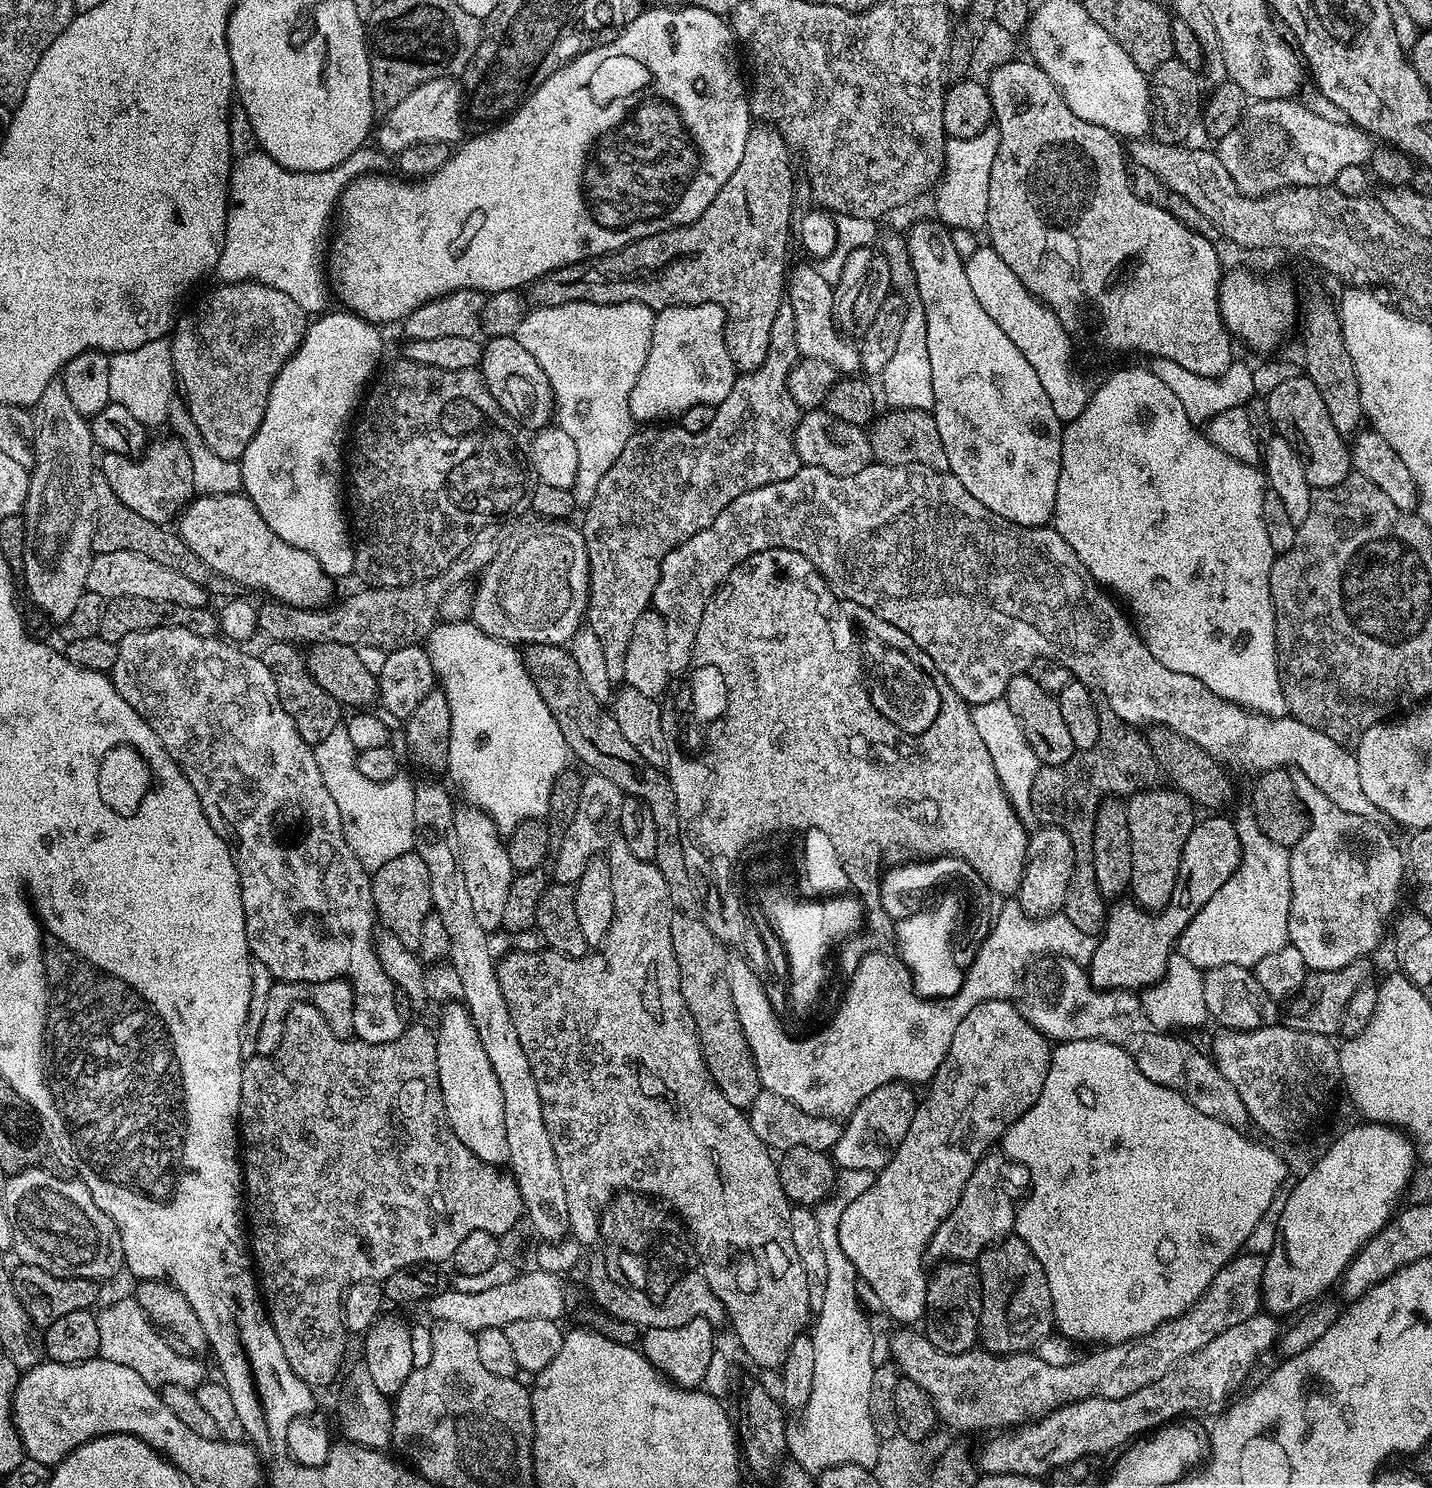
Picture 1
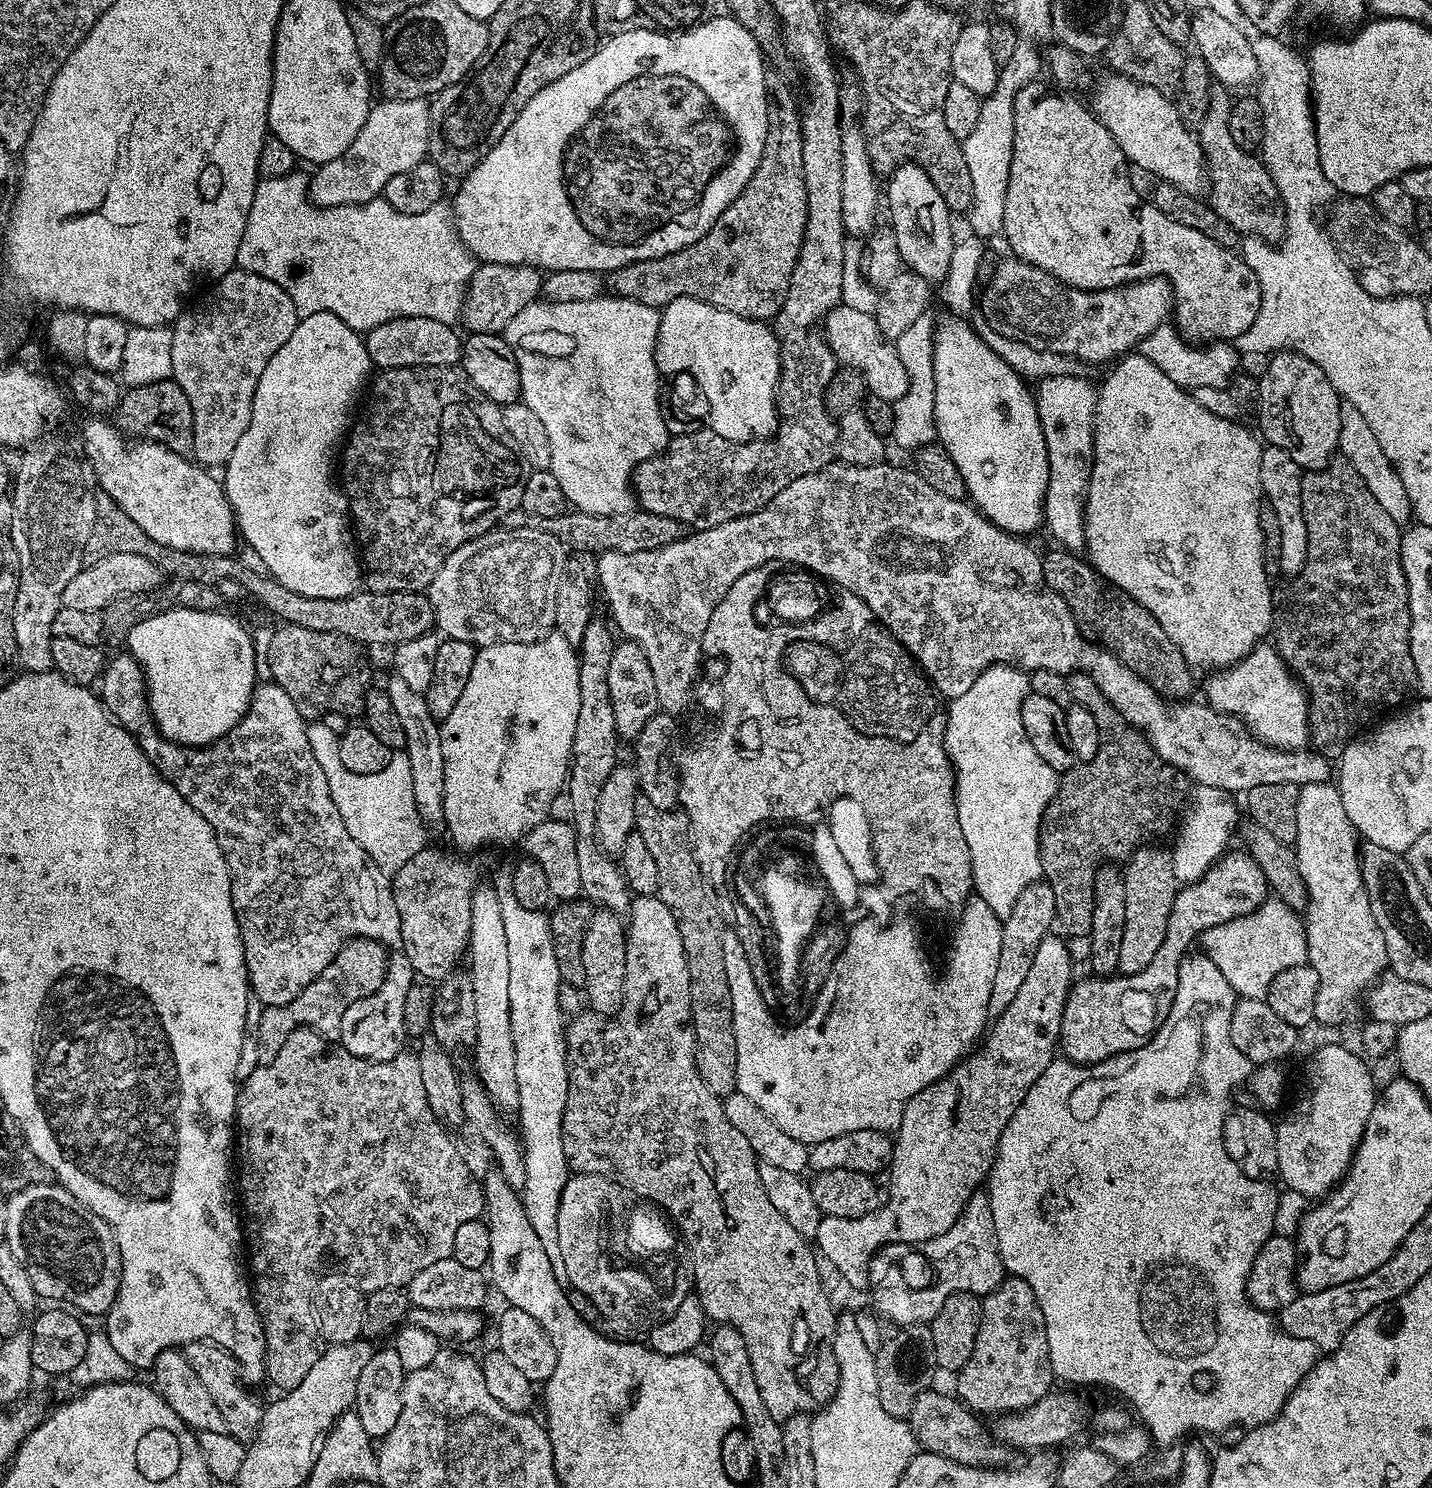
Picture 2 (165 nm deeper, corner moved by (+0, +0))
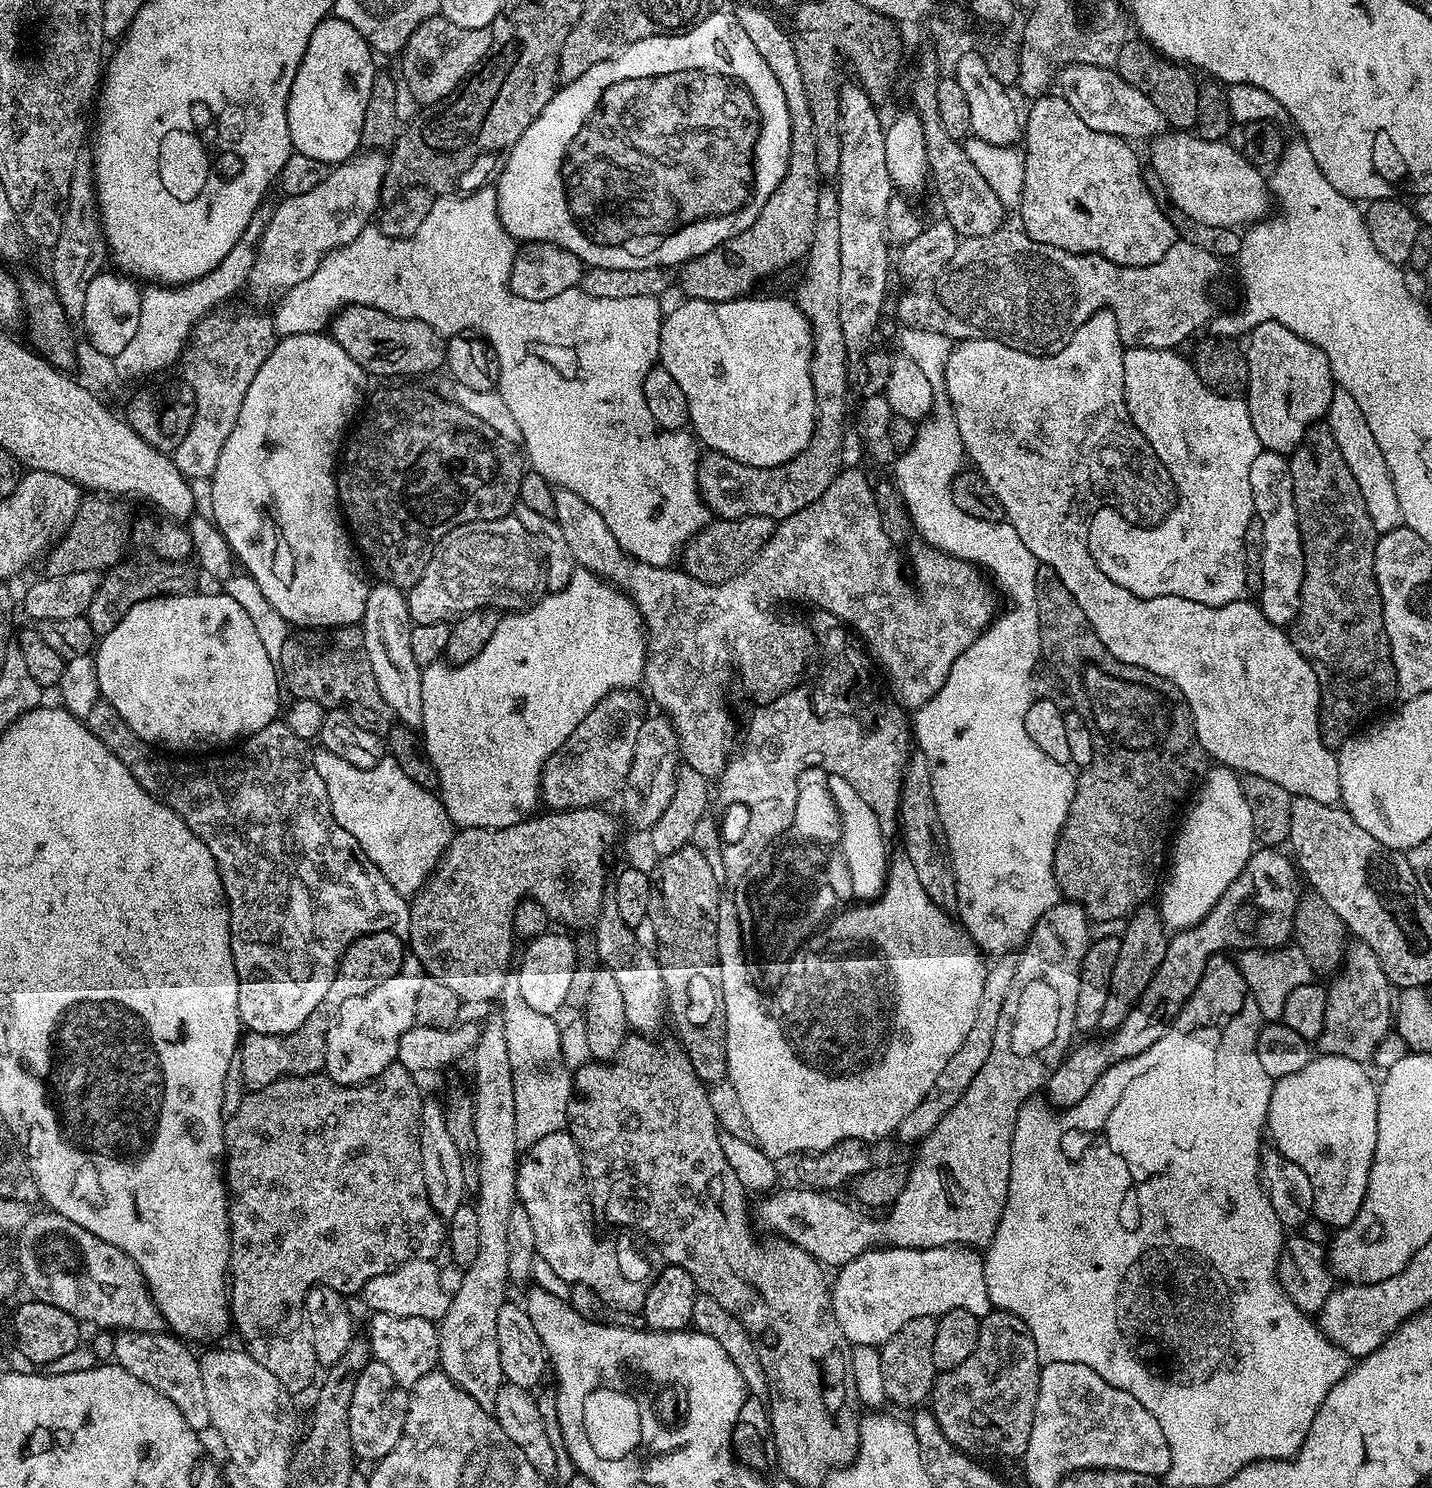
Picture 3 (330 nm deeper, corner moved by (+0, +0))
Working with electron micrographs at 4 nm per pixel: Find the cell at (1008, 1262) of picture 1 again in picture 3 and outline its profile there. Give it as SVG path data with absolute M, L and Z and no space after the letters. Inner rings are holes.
M989 1312L981 1319L978 1346L974 1346L970 1358L962 1366L954 1366L954 1370L939 1373L932 1386L930 1410L942 1434L955 1448L973 1458L1023 1457L1026 1442L1030 1442L1041 1367L1026 1322L1009 1312Z

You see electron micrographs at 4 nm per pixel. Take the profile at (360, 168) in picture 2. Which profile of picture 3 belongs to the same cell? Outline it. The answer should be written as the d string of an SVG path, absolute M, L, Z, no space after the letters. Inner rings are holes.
M360 150L357 151L355 156L351 156L348 160L344 160L342 163L335 165L335 167L329 171L328 176L322 178L322 182L318 182L318 186L314 186L314 190L306 190L306 194L284 196L283 199L281 199L281 204L278 206L275 205L275 207L272 208L272 217L268 220L268 223L265 224L264 233L260 235L260 243L255 247L256 261L250 270L248 283L246 285L247 291L252 291L253 298L260 304L266 303L267 300L273 299L272 301L275 301L278 294L287 292L289 288L298 286L300 282L306 282L306 278L310 278L310 274L314 274L314 270L318 270L321 260L323 260L329 252L333 252L335 248L341 248L350 242L354 242L354 238L358 238L358 234L362 234L362 230L373 223L374 217L377 215L378 209L381 207L382 201L380 199L380 189L384 187L384 175L386 174L387 169L388 161L383 151Z

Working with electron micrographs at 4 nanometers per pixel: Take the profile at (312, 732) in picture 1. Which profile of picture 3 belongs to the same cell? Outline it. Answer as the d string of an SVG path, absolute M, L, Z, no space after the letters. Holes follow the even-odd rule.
M359 627L305 628L289 631L283 643L278 663L282 684L298 700L313 700L325 710L346 706L346 711L358 726L387 737L388 731L397 723L386 698L374 682L374 670L370 670L370 658L366 658L364 633Z

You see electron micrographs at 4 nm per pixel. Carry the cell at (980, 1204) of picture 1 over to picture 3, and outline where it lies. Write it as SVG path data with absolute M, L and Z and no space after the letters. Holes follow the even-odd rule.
M873 1246L858 1258L839 1265L840 1272L830 1284L834 1318L849 1345L883 1346L899 1328L914 1318L939 1318L950 1310L970 1310L970 1314L985 1317L993 1311L987 1293L984 1258L977 1249L967 1246L947 1248L893 1248Z

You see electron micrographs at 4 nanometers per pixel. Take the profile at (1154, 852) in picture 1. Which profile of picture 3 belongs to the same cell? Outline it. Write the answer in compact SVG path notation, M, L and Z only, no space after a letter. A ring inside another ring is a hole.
M1152 906L1137 908L1124 926L1120 936L1118 962L1114 962L1114 974L1110 978L1110 994L1106 994L1106 1010L1102 1010L1100 1019L1099 1031L1104 1034L1119 1030L1126 1014L1130 1014L1130 1010L1142 998L1154 974L1158 974L1158 966L1162 966L1162 958L1166 958L1166 946L1170 939L1159 911Z

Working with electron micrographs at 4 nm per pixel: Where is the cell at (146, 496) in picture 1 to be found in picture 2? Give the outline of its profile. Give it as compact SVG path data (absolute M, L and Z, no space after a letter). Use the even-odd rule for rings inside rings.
M171 378L150 382L146 386L137 388L129 387L121 395L120 404L116 407L114 423L121 432L129 437L154 440L157 444L164 444L170 450L174 450L179 456L188 456L194 446L194 418L190 410L190 402L186 398L186 394L182 394L182 386L178 386Z

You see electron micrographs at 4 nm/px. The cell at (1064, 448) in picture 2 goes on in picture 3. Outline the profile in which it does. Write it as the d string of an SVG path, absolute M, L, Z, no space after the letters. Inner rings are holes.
M1101 308L1086 322L1082 322L1082 326L1074 334L1074 338L1070 338L1068 345L1049 356L1026 354L1014 350L1010 346L1002 346L1002 342L994 342L993 340L959 341L953 347L951 354L948 355L944 371L944 388L948 392L948 400L952 403L952 413L958 424L958 434L962 438L965 457L970 461L971 467L979 472L980 477L986 482L986 486L990 486L990 490L994 490L1004 511L1004 520L1012 524L1014 530L1018 530L1018 538L1022 538L1022 542L1026 542L1026 550L1030 550L1030 554L1034 554L1034 558L1043 567L1054 570L1054 574L1058 574L1062 586L1066 586L1066 590L1070 590L1074 602L1078 602L1082 614L1086 614L1086 622L1090 622L1090 626L1098 634L1102 646L1106 646L1106 650L1110 650L1110 654L1114 654L1114 658L1139 668L1145 668L1148 672L1153 672L1154 675L1168 680L1180 691L1192 711L1192 721L1196 727L1196 740L1199 741L1209 757L1212 755L1216 759L1213 761L1217 765L1233 769L1240 774L1270 778L1270 782L1278 782L1278 786L1282 786L1282 790L1292 793L1293 797L1305 796L1306 798L1314 798L1314 802L1339 805L1340 779L1338 778L1338 762L1336 761L1337 753L1324 745L1320 733L1320 683L1310 662L1306 662L1306 658L1302 658L1302 654L1297 650L1291 635L1283 627L1271 624L1262 614L1259 603L1252 601L1251 604L1248 598L1241 598L1229 604L1221 604L1220 607L1215 608L1209 604L1177 596L1159 596L1158 598L1136 596L1130 590L1118 586L1118 582L1106 578L1106 574L1102 574L1102 570L1094 562L1090 550L1083 542L1084 532L1080 532L1080 536L1076 536L1076 524L1072 524L1072 500L1068 500L1068 496L1072 496L1072 488L1069 487L1067 479L1069 473L1046 474L1046 470L1048 470L1046 464L1050 464L1050 460L1048 460L1050 454L1046 452L1046 448L1048 448L1048 444L1054 442L1054 438L1058 440L1060 436L1064 436L1068 432L1070 432L1072 442L1084 443L1082 440L1084 436L1080 436L1080 424L1090 414L1096 414L1096 342L1104 342L1104 346L1106 344L1116 346L1118 342L1118 346L1124 346L1124 343L1120 341L1118 322L1108 308Z

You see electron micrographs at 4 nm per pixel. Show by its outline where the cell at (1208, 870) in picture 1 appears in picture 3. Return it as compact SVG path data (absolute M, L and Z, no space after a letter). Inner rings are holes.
M1276 846L1257 847L1246 866L1242 866L1242 874L1238 874L1238 878L1234 878L1234 882L1226 886L1226 894L1222 894L1222 898L1214 902L1210 914L1206 914L1206 918L1202 918L1202 922L1198 922L1193 928L1177 931L1169 939L1166 958L1162 958L1158 974L1154 974L1142 998L1130 1010L1130 1014L1126 1014L1119 1030L1100 1038L1104 1040L1085 1039L1088 1040L1085 1044L1077 1043L1069 1051L1064 1057L1064 1063L1057 1068L1046 1085L1049 1096L1047 1099L1057 1109L1072 1108L1082 1102L1082 1098L1090 1094L1094 1082L1102 1078L1107 1068L1126 1058L1134 1058L1154 1046L1154 1042L1158 1042L1158 1038L1162 1038L1162 1034L1172 1025L1180 1009L1194 994L1194 990L1198 990L1198 982L1202 982L1206 962L1211 956L1219 956L1232 950L1228 948L1279 949L1293 939L1292 927L1298 899L1298 869L1280 851Z

